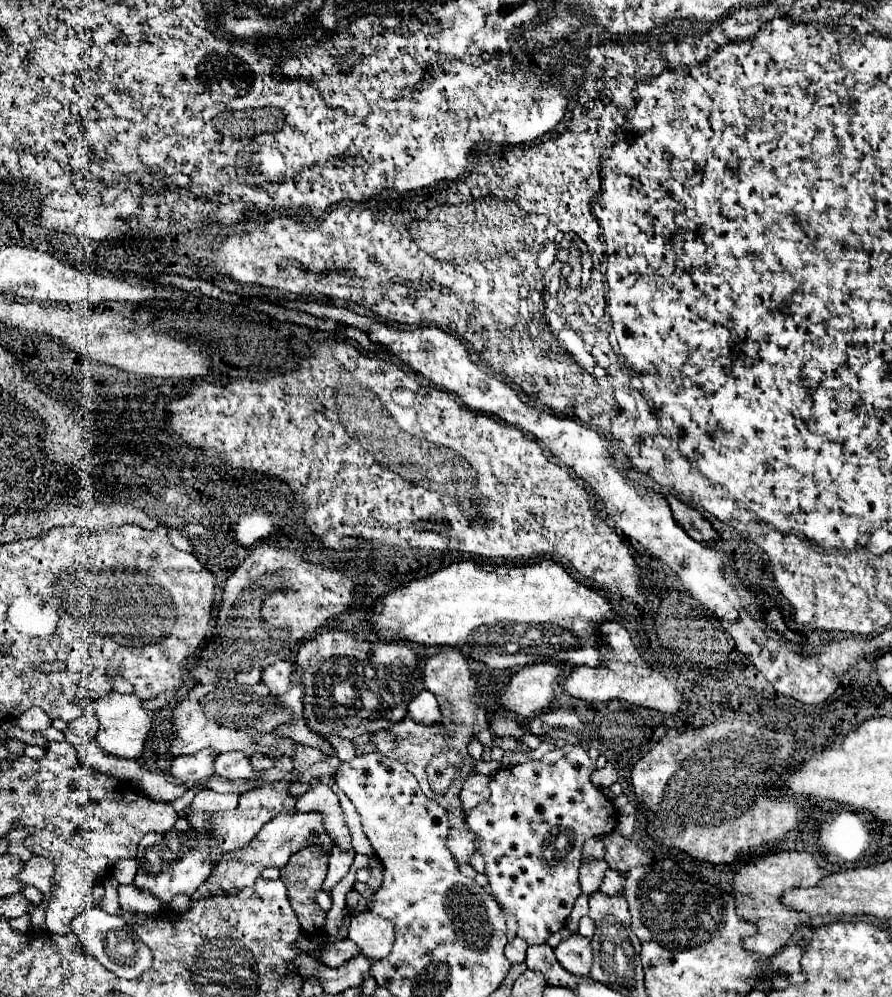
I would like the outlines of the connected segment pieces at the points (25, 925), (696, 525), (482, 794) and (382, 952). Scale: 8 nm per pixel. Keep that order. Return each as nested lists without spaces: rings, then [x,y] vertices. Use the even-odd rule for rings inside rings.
[[[30,915],[8,919],[8,923],[10,923],[12,931],[18,931],[18,933],[28,933],[30,931]]]
[[[666,493],[666,501],[672,509],[672,515],[674,515],[674,521],[696,541],[712,541],[712,539],[718,539],[716,531],[712,529],[712,525],[700,515],[700,511],[688,507],[686,503],[682,503],[680,499],[676,499],[674,495]]]
[[[470,775],[464,781],[462,793],[460,793],[464,811],[470,811],[472,807],[476,807],[478,803],[482,803],[482,801],[486,801],[490,797],[488,783],[490,783],[490,777],[488,775]]]
[[[366,909],[352,917],[350,939],[366,957],[382,959],[390,955],[390,947],[394,945],[394,925],[390,925],[390,919],[382,919]]]

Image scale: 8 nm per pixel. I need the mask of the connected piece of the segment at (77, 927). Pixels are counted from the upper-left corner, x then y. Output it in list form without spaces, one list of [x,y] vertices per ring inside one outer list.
[[[100,907],[76,913],[76,917],[72,919],[72,931],[88,955],[96,957],[108,971],[116,973],[122,979],[136,979],[138,975],[142,975],[142,971],[146,971],[152,965],[152,953],[138,939],[138,935],[120,917],[108,915]]]

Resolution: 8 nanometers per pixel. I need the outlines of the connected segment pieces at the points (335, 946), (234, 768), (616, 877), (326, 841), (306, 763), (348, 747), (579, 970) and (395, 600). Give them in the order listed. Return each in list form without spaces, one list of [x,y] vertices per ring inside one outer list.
[[[350,939],[328,943],[322,947],[322,961],[328,967],[340,967],[342,963],[350,961],[356,955],[360,955],[360,951],[358,947],[354,947],[354,943],[350,943]]]
[[[242,751],[220,753],[216,757],[214,769],[220,777],[226,779],[254,779],[254,775],[258,775],[258,769],[252,767],[250,757],[244,757]]]
[[[606,869],[604,873],[604,881],[600,885],[600,891],[602,893],[610,893],[610,895],[618,895],[622,891],[622,883],[624,883],[624,877],[622,873],[614,873],[612,869]]]
[[[310,811],[310,813],[282,813],[278,817],[274,817],[270,823],[266,823],[260,833],[252,839],[252,843],[248,843],[246,847],[242,847],[240,851],[236,851],[232,855],[232,861],[222,859],[216,865],[216,871],[212,871],[208,883],[216,885],[220,891],[230,891],[230,889],[242,889],[242,887],[250,887],[258,877],[260,871],[266,867],[282,867],[288,863],[290,855],[300,851],[302,847],[310,847],[310,845],[320,845],[324,851],[330,851],[334,843],[330,843],[330,835],[326,835],[326,829],[322,827],[322,815],[318,815],[318,811]]]
[[[296,745],[296,755],[294,755],[294,773],[302,775],[312,763],[322,759],[322,751],[306,745]]]
[[[324,737],[332,747],[334,747],[334,751],[336,751],[336,755],[338,755],[338,759],[340,761],[346,761],[346,759],[350,759],[350,757],[354,757],[354,745],[348,741],[348,739],[342,739],[342,737]]]
[[[572,933],[566,941],[562,941],[556,949],[556,959],[560,965],[574,975],[588,975],[592,965],[592,945],[590,939],[580,933]]]
[[[462,561],[462,563],[452,563],[440,571],[436,571],[434,575],[426,577],[426,579],[414,579],[412,583],[408,583],[406,587],[386,595],[382,599],[382,603],[376,605],[376,615],[372,619],[372,627],[376,631],[380,631],[384,635],[384,639],[392,641],[392,639],[408,639],[408,641],[416,641],[422,645],[450,645],[460,649],[466,657],[472,657],[480,663],[486,663],[492,669],[514,669],[514,667],[524,667],[524,665],[532,665],[532,663],[568,663],[568,665],[598,665],[600,663],[600,647],[598,647],[598,627],[602,625],[602,621],[608,619],[612,607],[608,601],[604,601],[596,591],[584,587],[582,583],[574,581],[562,565],[558,563],[550,563],[550,561],[542,561],[542,563],[532,563],[524,565],[524,567],[488,567],[484,563],[474,563],[474,561]]]

